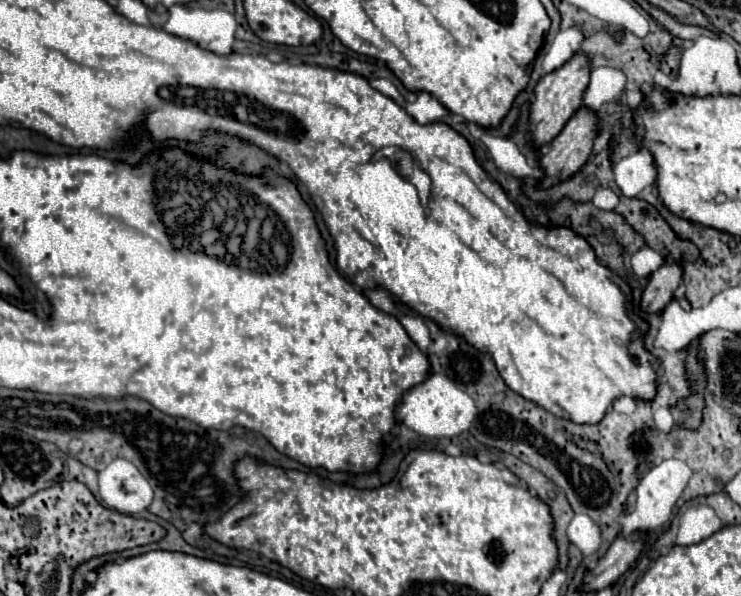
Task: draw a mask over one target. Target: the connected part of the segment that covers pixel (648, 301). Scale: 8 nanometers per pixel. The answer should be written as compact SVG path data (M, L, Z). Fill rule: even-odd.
M664 263L662 267L658 267L650 275L650 281L644 289L642 309L650 311L650 313L662 311L670 303L680 281L682 281L682 265L680 263Z

